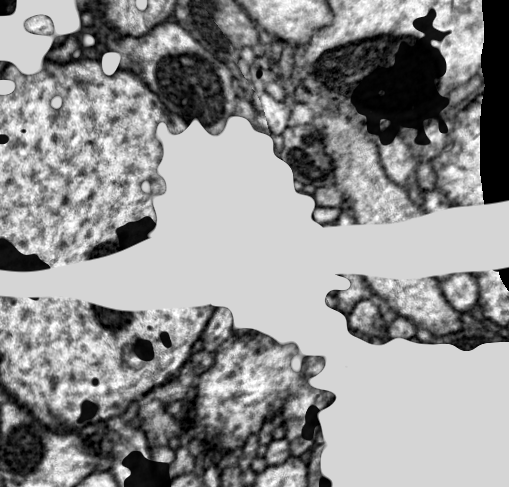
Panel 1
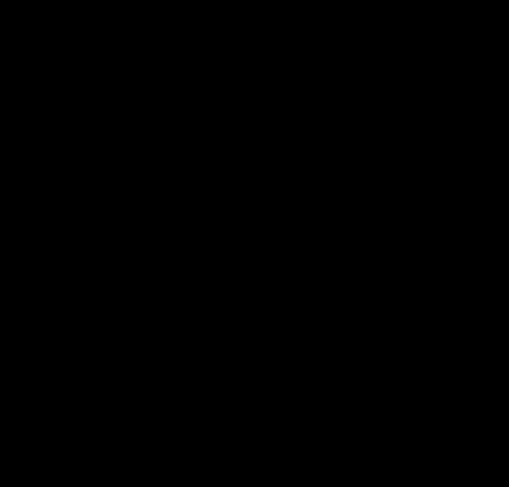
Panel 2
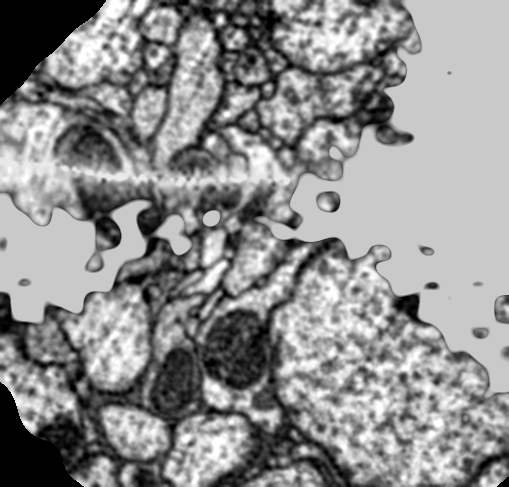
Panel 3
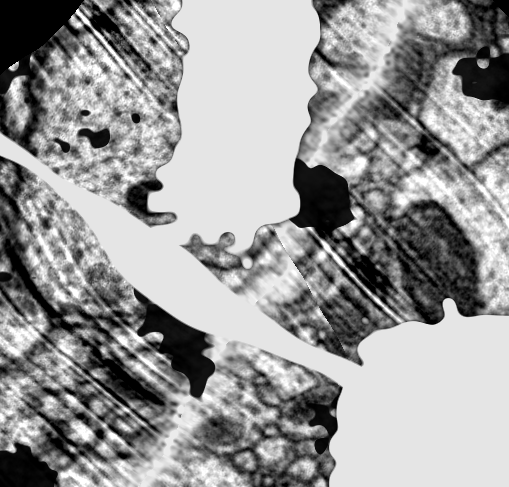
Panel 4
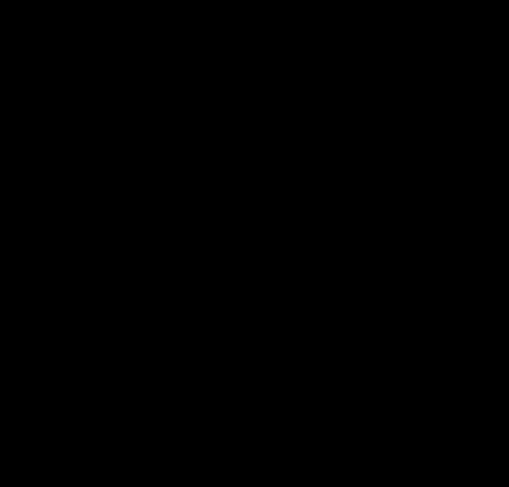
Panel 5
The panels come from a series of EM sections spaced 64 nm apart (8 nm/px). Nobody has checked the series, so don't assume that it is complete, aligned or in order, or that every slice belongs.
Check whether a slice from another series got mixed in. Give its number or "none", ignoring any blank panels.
none

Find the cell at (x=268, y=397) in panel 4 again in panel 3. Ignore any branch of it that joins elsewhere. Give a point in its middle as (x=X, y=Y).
(x=250, y=120)

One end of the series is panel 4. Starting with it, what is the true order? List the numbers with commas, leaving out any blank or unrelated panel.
4, 3, 1

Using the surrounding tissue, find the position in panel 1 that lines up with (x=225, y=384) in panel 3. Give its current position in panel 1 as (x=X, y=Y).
(x=174, y=51)

